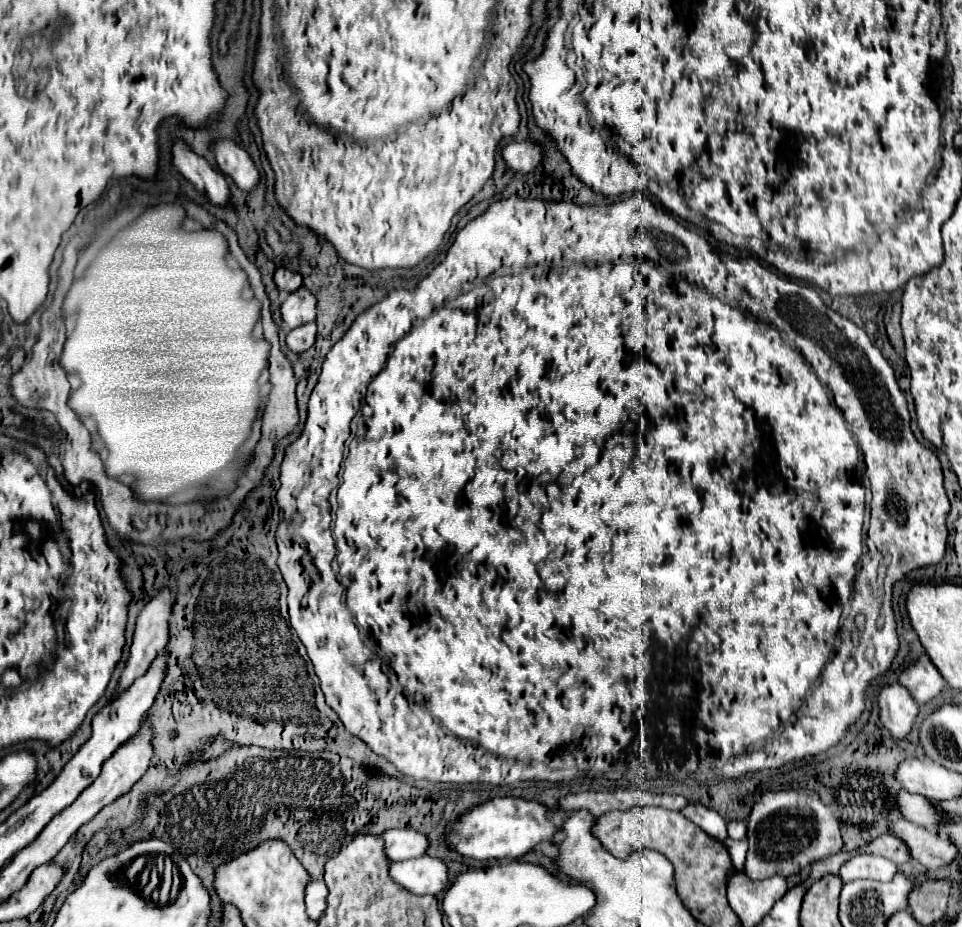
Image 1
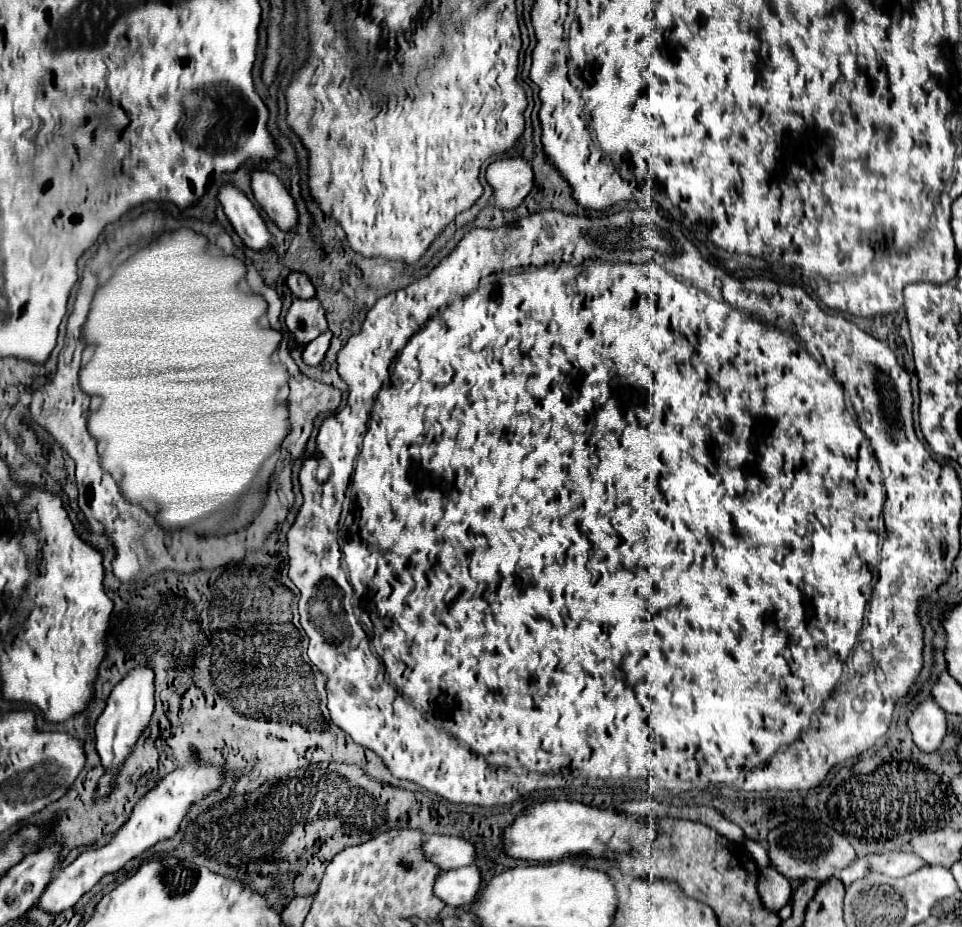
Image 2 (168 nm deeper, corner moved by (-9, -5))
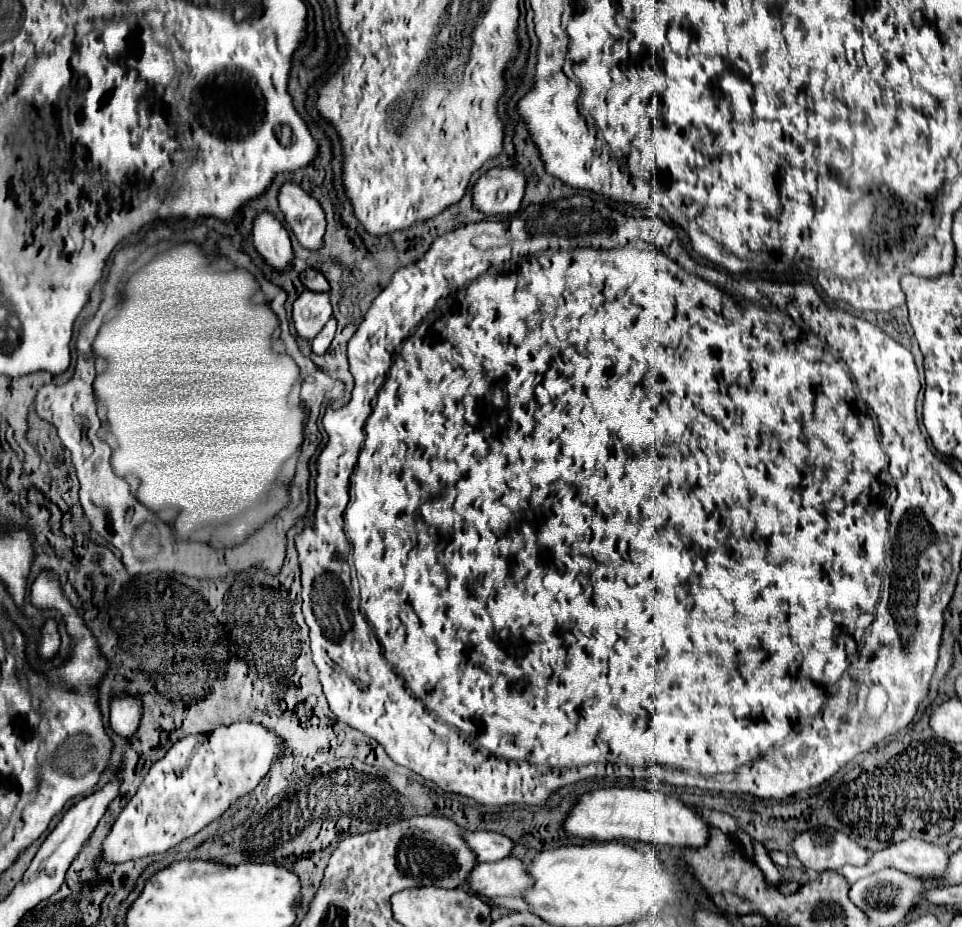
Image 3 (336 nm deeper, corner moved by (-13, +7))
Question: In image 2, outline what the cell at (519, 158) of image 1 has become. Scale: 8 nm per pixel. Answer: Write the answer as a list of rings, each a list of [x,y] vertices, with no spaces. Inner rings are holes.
[[[501,159],[487,167],[487,183],[493,189],[491,201],[495,209],[513,211],[533,189],[533,169],[525,159]]]

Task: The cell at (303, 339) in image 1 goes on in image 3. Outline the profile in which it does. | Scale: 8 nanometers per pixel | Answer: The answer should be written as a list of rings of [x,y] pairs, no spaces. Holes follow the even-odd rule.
[[[331,317],[329,323],[327,323],[327,325],[317,333],[317,337],[313,339],[313,353],[323,355],[323,353],[329,349],[331,341],[333,341],[333,335],[335,335],[335,327],[337,327],[337,321]]]

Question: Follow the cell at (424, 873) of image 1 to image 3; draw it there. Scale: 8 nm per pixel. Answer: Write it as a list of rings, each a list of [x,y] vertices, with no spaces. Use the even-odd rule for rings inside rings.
[[[507,857],[493,863],[477,863],[467,877],[469,893],[491,899],[499,895],[519,897],[529,883],[529,875],[525,875],[525,865],[515,859]]]

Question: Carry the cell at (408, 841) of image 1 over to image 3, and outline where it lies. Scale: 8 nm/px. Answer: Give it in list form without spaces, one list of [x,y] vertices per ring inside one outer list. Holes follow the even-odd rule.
[[[477,831],[477,833],[461,833],[463,841],[467,847],[475,853],[477,861],[497,861],[509,855],[513,843],[509,837],[501,833],[487,833],[487,831]]]

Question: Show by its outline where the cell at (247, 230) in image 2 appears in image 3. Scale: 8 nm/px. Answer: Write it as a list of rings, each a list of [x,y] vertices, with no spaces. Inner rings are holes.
[[[257,213],[253,221],[253,243],[259,255],[275,269],[285,269],[291,265],[291,241],[287,229],[279,223],[279,219],[269,213]]]

